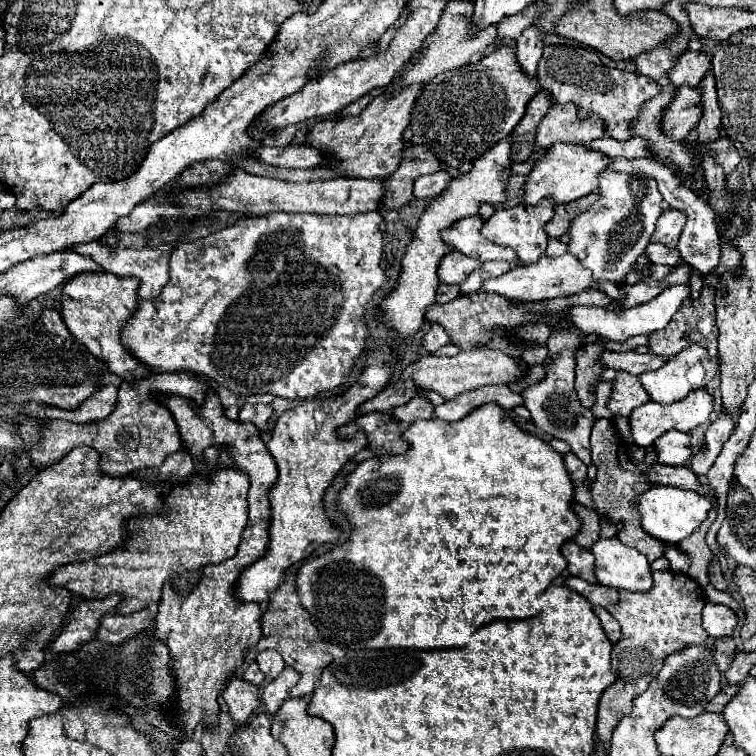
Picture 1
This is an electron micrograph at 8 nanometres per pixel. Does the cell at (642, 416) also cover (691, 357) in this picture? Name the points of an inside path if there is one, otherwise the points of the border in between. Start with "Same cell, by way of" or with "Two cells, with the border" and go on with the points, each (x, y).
Two cells, with the border (650, 400), (659, 405), (670, 405), (681, 401), (681, 399), (684, 399), (695, 389), (706, 388)

